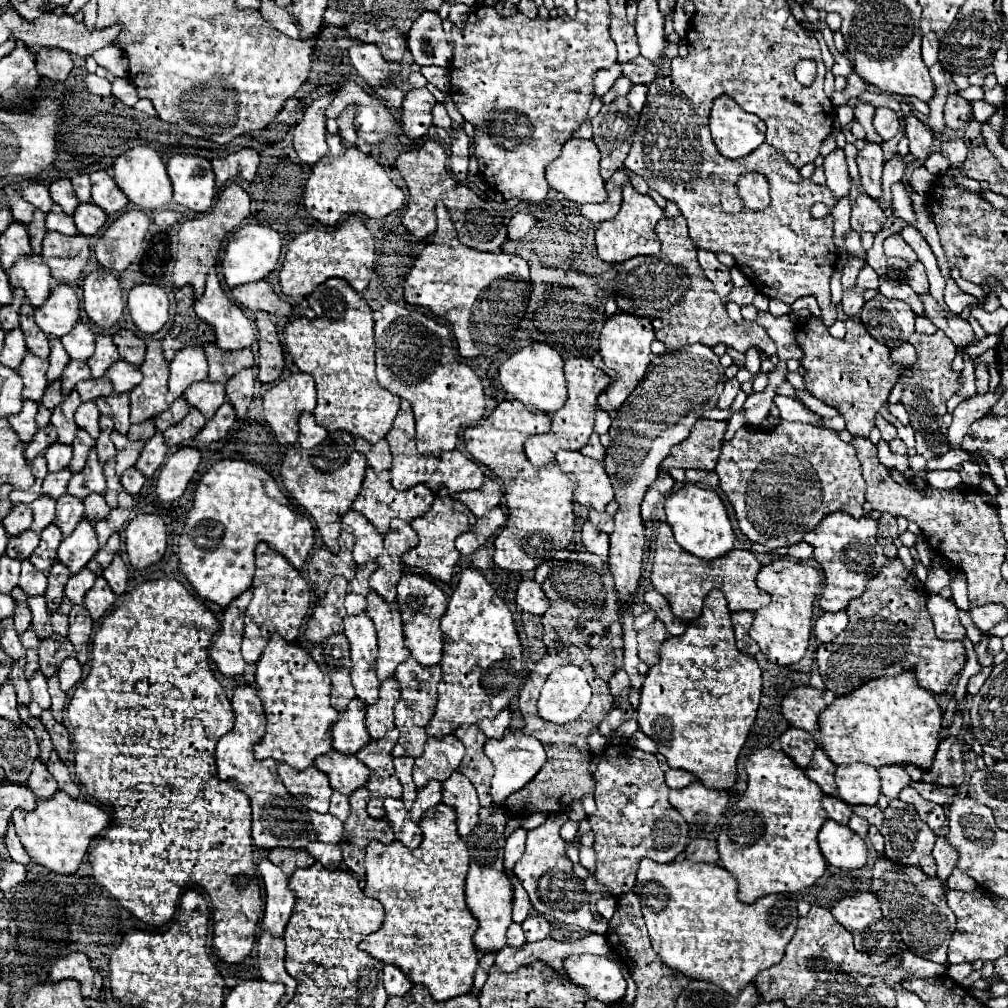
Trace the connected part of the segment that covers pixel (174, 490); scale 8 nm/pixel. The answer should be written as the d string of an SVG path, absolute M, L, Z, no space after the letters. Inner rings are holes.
M180 447L178 451L174 451L166 459L158 475L158 481L156 481L158 497L162 501L176 501L178 497L182 497L188 481L198 469L198 463L200 463L200 449Z

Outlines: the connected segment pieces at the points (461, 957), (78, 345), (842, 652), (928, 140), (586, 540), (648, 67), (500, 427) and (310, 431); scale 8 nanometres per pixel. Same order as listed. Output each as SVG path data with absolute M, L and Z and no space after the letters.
M430 809L418 823L424 839L418 849L408 849L400 841L382 845L380 841L370 841L366 847L366 889L368 897L378 899L384 905L386 917L376 933L370 933L360 941L360 949L368 951L384 963L398 965L412 983L422 983L428 987L434 1001L448 1001L472 989L474 971L478 967L478 951L472 943L478 921L470 915L464 901L464 881L468 869L468 849L464 839L456 831L456 813L438 813Z
M78 321L74 325L74 329L66 337L62 337L60 341L62 341L64 349L68 351L70 359L84 359L86 361L94 353L94 337L96 335L92 333L90 325L84 321Z
M900 557L888 559L882 571L874 579L870 579L864 595L850 601L846 609L850 619L848 627L834 641L822 643L816 649L816 665L820 669L826 689L834 691L836 695L846 695L870 679L896 675L900 671L912 671L918 679L918 685L928 689L930 693L946 691L952 677L966 663L966 649L962 641L942 641L936 637L932 619L926 611L926 599L928 599L928 591L924 583L908 567L904 567Z
M908 115L906 117L906 137L910 141L910 153L920 163L924 163L932 153L932 141L934 141L934 135L932 135L930 127L926 127L914 115Z
M586 521L582 525L582 543L590 553L608 561L608 535L602 533L600 529L596 529L590 521Z
M638 57L630 63L624 63L622 65L622 73L632 81L632 83L644 83L648 85L654 77L656 77L656 69L654 69L654 63L646 61L646 57Z
M516 399L500 401L490 417L464 429L468 453L490 467L504 483L510 515L494 541L494 563L506 571L532 571L540 563L550 561L556 551L566 549L574 537L574 477L562 473L558 467L536 469L524 453L524 441L536 433L548 433L548 429L550 417L546 413L532 413Z
M302 413L300 437L284 455L280 473L286 491L314 517L318 531L330 551L338 549L340 521L360 493L364 471L366 457L354 451L354 437L350 437L350 433L328 433L314 421L312 413Z

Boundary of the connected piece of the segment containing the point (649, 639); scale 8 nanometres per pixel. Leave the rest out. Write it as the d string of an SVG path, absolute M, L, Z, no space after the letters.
M654 621L638 633L638 657L646 665L658 663L658 647L666 639L666 629L660 621Z

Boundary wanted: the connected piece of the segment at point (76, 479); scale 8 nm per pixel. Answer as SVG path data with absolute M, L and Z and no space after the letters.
M92 449L86 461L86 467L80 473L72 475L68 483L68 493L84 499L90 493L104 493L104 491L106 491L106 479L104 479L102 463L98 461L98 455Z

